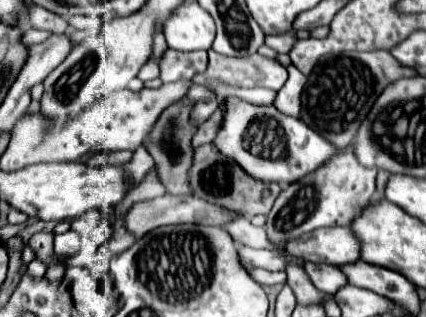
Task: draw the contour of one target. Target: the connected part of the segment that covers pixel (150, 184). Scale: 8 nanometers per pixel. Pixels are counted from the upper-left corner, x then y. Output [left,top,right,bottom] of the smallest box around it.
[115,167,166,216]

